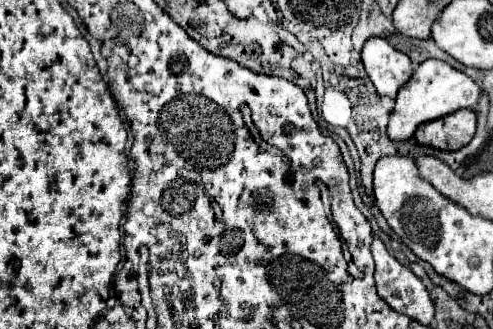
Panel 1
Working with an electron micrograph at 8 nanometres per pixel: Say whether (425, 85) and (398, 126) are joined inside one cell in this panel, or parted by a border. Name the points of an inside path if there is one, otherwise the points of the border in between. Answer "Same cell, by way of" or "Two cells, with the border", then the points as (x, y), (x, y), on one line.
Same cell, by way of (410, 110)

